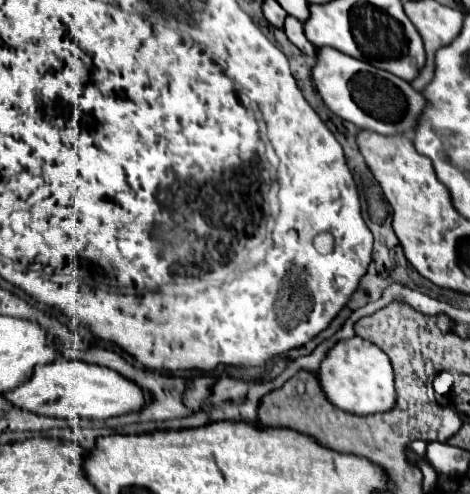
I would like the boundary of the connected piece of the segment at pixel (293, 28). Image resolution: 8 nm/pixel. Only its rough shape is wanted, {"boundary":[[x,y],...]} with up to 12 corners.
{"boundary":[[286,18],[286,36],[304,54],[316,56],[316,46],[304,36],[304,24]]}

